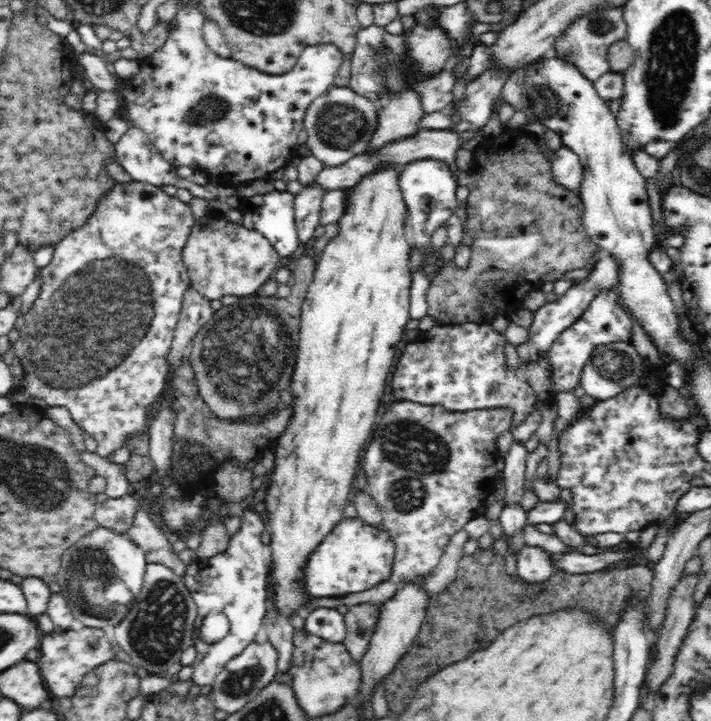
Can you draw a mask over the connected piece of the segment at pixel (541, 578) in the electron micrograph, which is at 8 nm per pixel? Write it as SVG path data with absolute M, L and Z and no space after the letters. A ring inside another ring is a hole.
M526 546L517 555L518 577L528 583L536 585L547 582L556 572L551 554L542 548Z

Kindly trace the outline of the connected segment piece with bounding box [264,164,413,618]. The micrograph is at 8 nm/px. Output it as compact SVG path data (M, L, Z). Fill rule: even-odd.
M404 164L374 168L374 172L362 176L346 190L346 208L338 220L338 234L326 244L324 252L319 253L312 286L307 285L308 294L304 294L304 304L300 308L299 344L290 382L294 403L290 424L275 441L278 448L273 451L274 471L264 498L268 512L266 530L271 536L272 547L269 592L275 593L270 599L285 618L300 614L301 606L312 599L302 585L303 568L320 541L344 519L352 480L360 472L360 454L376 424L376 410L396 360L396 345L411 319L409 292L413 275L408 260L412 245L408 236L404 236L408 233L404 232L404 222L409 218L409 210L396 184L402 168Z

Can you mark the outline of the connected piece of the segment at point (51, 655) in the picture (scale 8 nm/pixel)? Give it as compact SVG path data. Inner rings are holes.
M84 627L80 631L72 629L45 633L38 646L40 651L40 672L47 688L56 696L72 696L78 690L87 672L116 658L104 631L100 628Z

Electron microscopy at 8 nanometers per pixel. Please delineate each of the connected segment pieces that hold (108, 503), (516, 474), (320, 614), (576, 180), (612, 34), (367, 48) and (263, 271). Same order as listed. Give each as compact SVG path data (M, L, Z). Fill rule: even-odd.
M130 494L109 498L97 505L94 518L102 528L110 529L116 534L126 533L132 526L134 514L140 504L141 502Z
M521 442L512 443L507 455L503 458L505 468L503 475L505 476L505 489L503 504L505 506L514 506L519 504L524 494L525 483L525 462L528 451Z
M334 608L312 610L306 618L305 629L332 643L342 642L347 633L344 616Z
M562 146L552 156L551 170L556 183L561 184L568 191L578 193L584 176L584 167L576 153L570 148Z
M623 7L597 8L582 16L582 19L574 20L564 34L556 39L552 53L560 60L570 61L582 77L594 82L611 70L606 59L609 46L626 38L627 24L623 19Z
M373 24L361 28L361 32L358 32L354 52L352 52L350 88L374 102L377 102L380 98L380 93L388 92L388 90L402 92L404 90L404 80L398 80L398 78L402 78L404 70L406 70L406 66L402 64L404 50L406 49L402 36L390 34L382 26ZM389 54L394 55L394 62L390 62ZM382 78L386 78L386 80L382 80Z
M205 216L204 218L195 221L194 227L189 234L189 240L186 240L186 246L185 248L182 248L182 261L184 261L184 264L186 265L190 284L194 287L194 289L196 289L196 291L200 292L200 294L206 297L209 301L220 300L226 295L234 295L239 297L256 294L264 282L270 280L270 278L274 278L276 266L278 266L278 260L280 260L280 258L281 256L276 252L276 250L273 249L270 241L268 241L267 238L264 238L264 236L262 236L259 232L250 230L249 228L242 226L240 223L230 222L225 218L214 218L210 216Z

